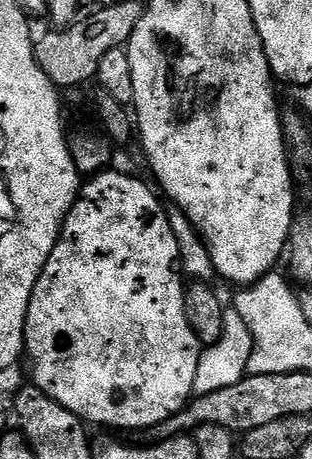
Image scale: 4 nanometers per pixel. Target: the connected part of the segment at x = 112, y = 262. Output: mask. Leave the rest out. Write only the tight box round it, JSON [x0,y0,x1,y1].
[24,169,204,429]

